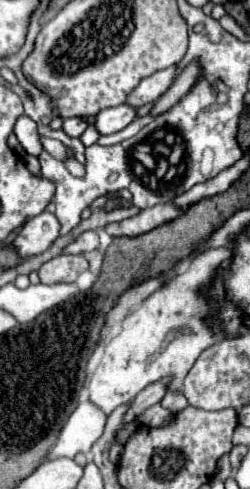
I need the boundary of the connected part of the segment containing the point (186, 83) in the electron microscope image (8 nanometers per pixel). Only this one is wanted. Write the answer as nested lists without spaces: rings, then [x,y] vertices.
[[[193,61],[193,63],[189,63],[185,69],[183,69],[183,73],[173,81],[173,85],[169,87],[169,91],[157,101],[157,105],[153,107],[153,115],[159,115],[159,113],[163,113],[163,111],[169,111],[183,95],[187,95],[189,93],[189,89],[193,87],[193,81],[195,81],[195,77],[197,77],[197,73],[199,73],[199,61]]]

